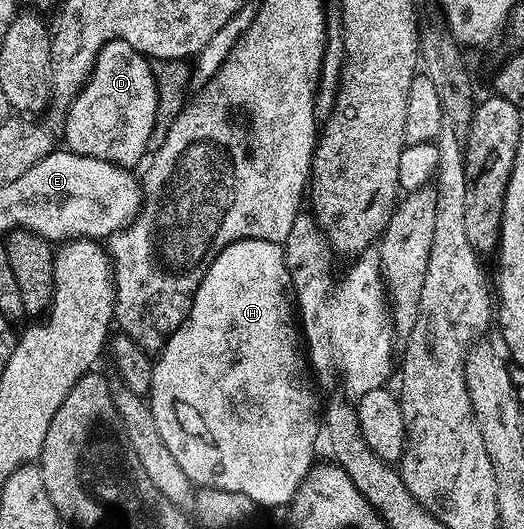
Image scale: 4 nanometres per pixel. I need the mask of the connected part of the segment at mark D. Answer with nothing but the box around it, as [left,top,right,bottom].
[64,39,156,168]

